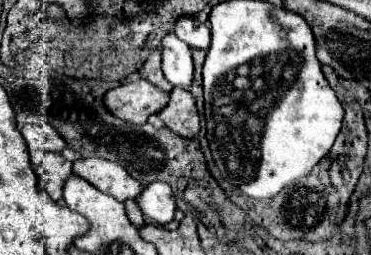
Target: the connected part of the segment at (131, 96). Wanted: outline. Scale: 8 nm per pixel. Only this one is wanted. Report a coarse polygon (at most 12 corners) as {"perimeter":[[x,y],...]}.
{"perimeter":[[147,80],[103,96],[103,106],[131,124],[145,124],[169,94]]}

